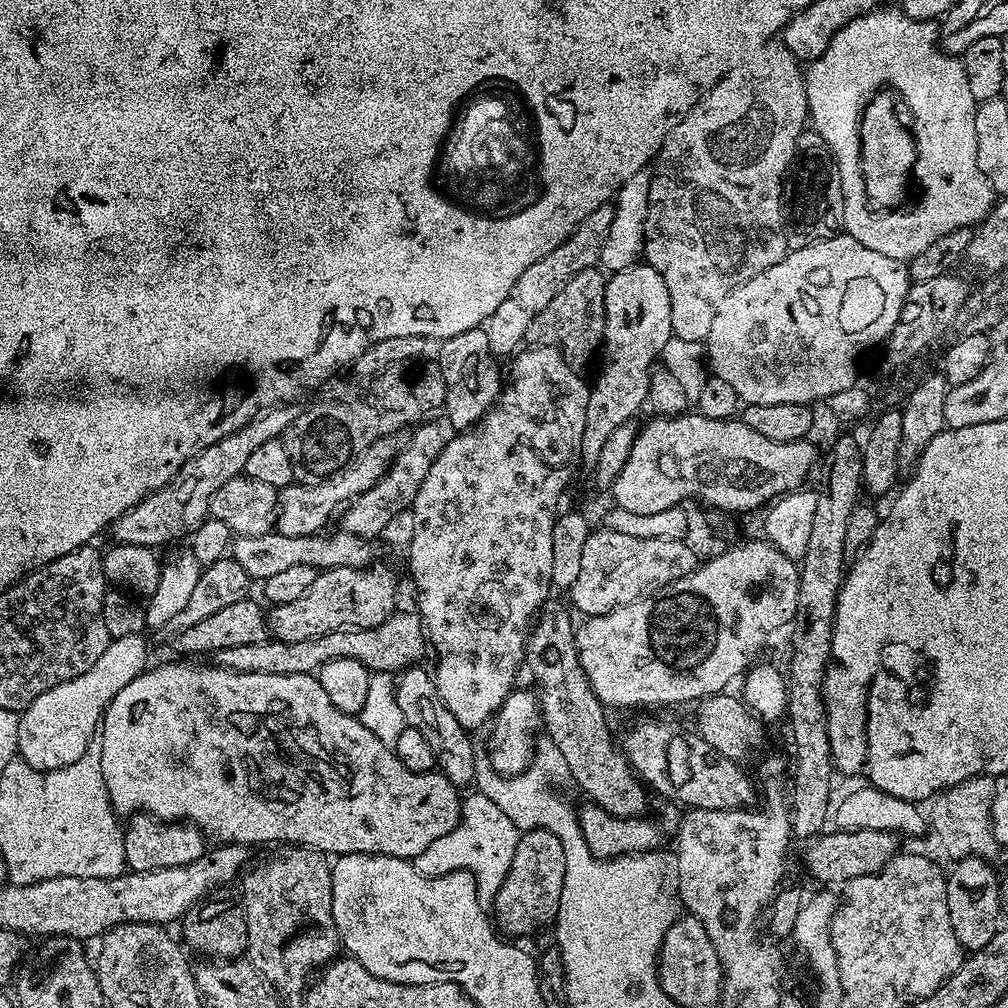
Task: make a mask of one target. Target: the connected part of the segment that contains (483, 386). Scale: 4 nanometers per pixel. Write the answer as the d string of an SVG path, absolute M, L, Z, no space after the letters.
M483 327L471 328L462 334L454 334L450 338L439 341L438 363L442 370L442 378L446 378L446 402L442 409L443 415L448 415L449 422L456 430L467 430L473 424L479 424L499 399L502 391L500 385L502 376L501 373L500 376L496 373L498 360L493 356L486 342Z

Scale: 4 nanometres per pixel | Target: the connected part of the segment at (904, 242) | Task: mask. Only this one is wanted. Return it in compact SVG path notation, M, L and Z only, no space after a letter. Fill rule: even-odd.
M881 6L865 16L854 18L834 38L824 53L807 65L804 72L804 85L808 99L808 118L811 127L826 142L836 164L838 178L842 182L843 231L850 238L862 242L886 258L903 260L914 259L926 246L944 234L959 228L972 228L988 217L994 203L994 193L990 182L978 170L976 161L976 135L974 134L974 114L977 101L970 94L970 82L966 82L966 70L957 57L948 55L938 43L938 28L931 20L916 20L899 7ZM889 84L897 97L908 103L912 116L916 119L914 139L916 161L914 184L920 187L920 197L916 204L901 207L899 210L873 210L864 192L863 162L860 160L860 121L868 101Z

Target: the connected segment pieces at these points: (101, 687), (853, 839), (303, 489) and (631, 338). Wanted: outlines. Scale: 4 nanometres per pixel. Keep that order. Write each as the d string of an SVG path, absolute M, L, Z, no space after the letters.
M142 634L111 639L105 653L84 674L51 687L24 709L19 715L17 753L25 764L39 772L48 772L72 765L85 753L114 695L147 671L150 661L144 639Z
M828 830L815 837L804 852L804 868L820 886L843 886L849 880L882 870L901 851L897 833L886 830Z
M381 435L363 454L357 456L347 468L344 468L336 476L329 480L320 480L317 484L301 484L293 482L285 488L279 489L276 498L276 518L274 521L275 531L283 535L300 538L302 536L314 535L321 530L327 529L328 515L337 508L343 509L356 496L360 496L370 486L374 486L382 477L384 472L392 464L396 457L398 444L388 437Z
M637 262L631 268L611 273L604 285L604 343L602 360L608 365L596 376L596 385L591 385L586 406L586 430L582 430L580 455L585 465L596 463L602 454L602 445L610 434L622 426L622 422L633 419L636 411L645 407L650 386L650 374L663 347L671 340L670 290L662 282L662 274L647 262Z

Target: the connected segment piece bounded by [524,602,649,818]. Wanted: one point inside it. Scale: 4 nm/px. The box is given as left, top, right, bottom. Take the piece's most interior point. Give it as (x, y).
(574, 717)

